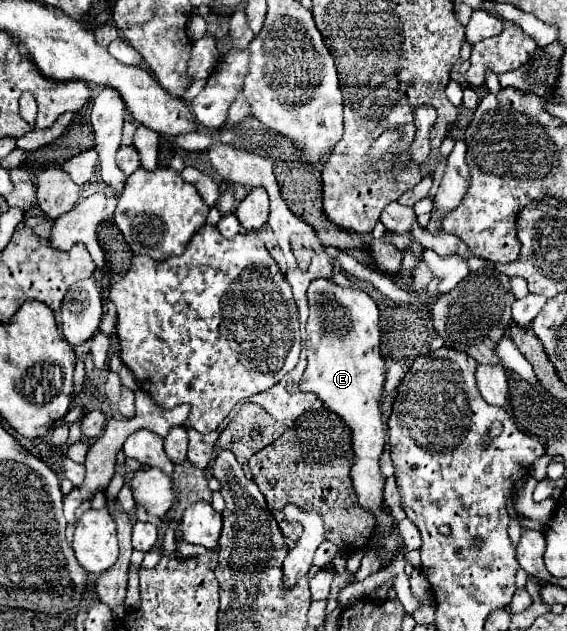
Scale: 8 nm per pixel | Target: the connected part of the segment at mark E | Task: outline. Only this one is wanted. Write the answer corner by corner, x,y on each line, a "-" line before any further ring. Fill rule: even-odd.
326,278
312,280
308,288
310,316
306,324
306,356
308,366
300,380
302,392
314,392
332,412
342,416
342,420
352,430
354,466
352,482
358,496
358,504
376,514
376,530
388,528
390,520
382,514
382,492
384,476
378,468
382,448
386,444
380,396
384,384
384,360
380,356
380,330
378,330
378,306
360,288
342,288
-
326,320
338,320
338,326
328,330

